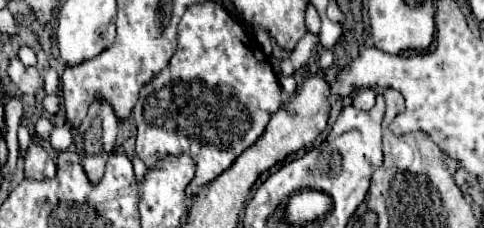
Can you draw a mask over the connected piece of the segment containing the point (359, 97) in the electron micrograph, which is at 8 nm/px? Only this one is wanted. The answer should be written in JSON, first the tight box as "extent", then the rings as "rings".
{"extent":[352,89,376,109],"rings":[[[358,89],[352,97],[352,105],[358,109],[372,109],[374,107],[374,99],[376,99],[376,91],[374,89]]]}

